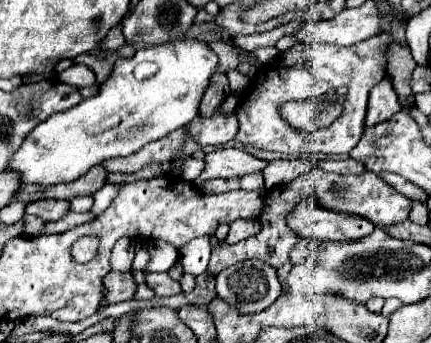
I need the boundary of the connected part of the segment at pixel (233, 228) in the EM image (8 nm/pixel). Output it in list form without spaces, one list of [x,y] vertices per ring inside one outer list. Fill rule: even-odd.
[[[238,219],[230,223],[229,226],[228,236],[225,241],[231,245],[245,240],[261,230],[258,220]]]

